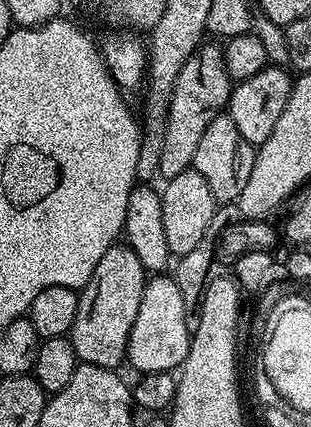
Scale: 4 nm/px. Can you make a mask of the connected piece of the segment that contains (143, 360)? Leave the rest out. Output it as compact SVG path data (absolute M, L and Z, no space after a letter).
M148 277L145 288L141 292L141 304L137 307L137 320L133 320L133 332L129 332L126 361L131 362L135 372L148 374L149 372L175 372L182 367L191 347L191 333L185 328L185 300L181 300L181 288L177 288L174 277Z

